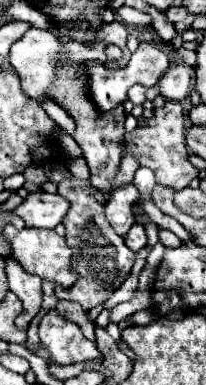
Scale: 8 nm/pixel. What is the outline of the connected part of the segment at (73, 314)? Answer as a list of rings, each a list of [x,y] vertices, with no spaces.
[[[59,300],[55,308],[57,308],[57,312],[59,312],[59,314],[63,314],[67,320],[71,320],[71,322],[79,324],[79,326],[81,326],[81,330],[83,330],[83,334],[85,334],[85,338],[89,338],[89,340],[93,340],[93,342],[95,342],[93,322],[87,318],[87,310],[83,310],[77,302],[67,302],[67,300]]]

